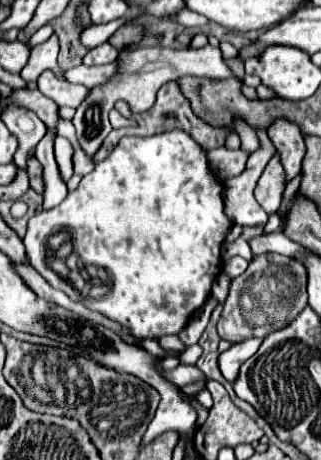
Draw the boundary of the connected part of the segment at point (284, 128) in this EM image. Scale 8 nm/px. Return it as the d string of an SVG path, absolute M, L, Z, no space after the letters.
M275 120L275 124L267 128L267 136L271 138L281 156L287 178L295 178L301 172L301 160L305 156L305 144L299 126L291 124L289 120Z

